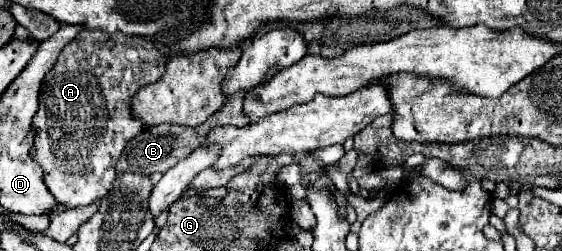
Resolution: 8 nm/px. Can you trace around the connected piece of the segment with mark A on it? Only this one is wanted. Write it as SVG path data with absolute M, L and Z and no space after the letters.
M82 29L80 35L76 35L76 37L62 49L62 53L60 53L56 65L52 67L52 71L50 71L50 73L44 77L44 81L42 81L42 89L40 89L40 107L38 107L38 113L34 115L34 123L32 123L32 125L36 127L36 137L34 137L36 151L34 151L34 155L32 155L32 159L36 159L36 161L40 163L40 167L42 167L42 171L44 171L44 183L46 183L48 191L56 197L56 201L60 201L60 203L68 205L68 209L72 209L72 207L78 207L78 205L90 205L94 199L108 195L108 191L110 191L110 187L112 187L112 183L114 183L114 179L116 179L116 173L114 173L116 159L120 157L120 153L122 153L122 149L126 147L126 143L128 143L136 133L142 131L140 121L136 121L136 119L132 117L132 113L130 113L130 99L132 99L132 95L134 95L140 87L144 87L144 85L148 85L148 83L152 83L152 81L156 81L156 79L160 79L160 75L164 73L166 61L168 61L168 51L166 51L166 47L164 47L162 43L150 41L150 39L140 37L140 35L124 35L124 33L120 33L120 31L116 31L116 33L106 33L106 31L100 31L100 29L96 29L96 31L94 31L94 29Z

